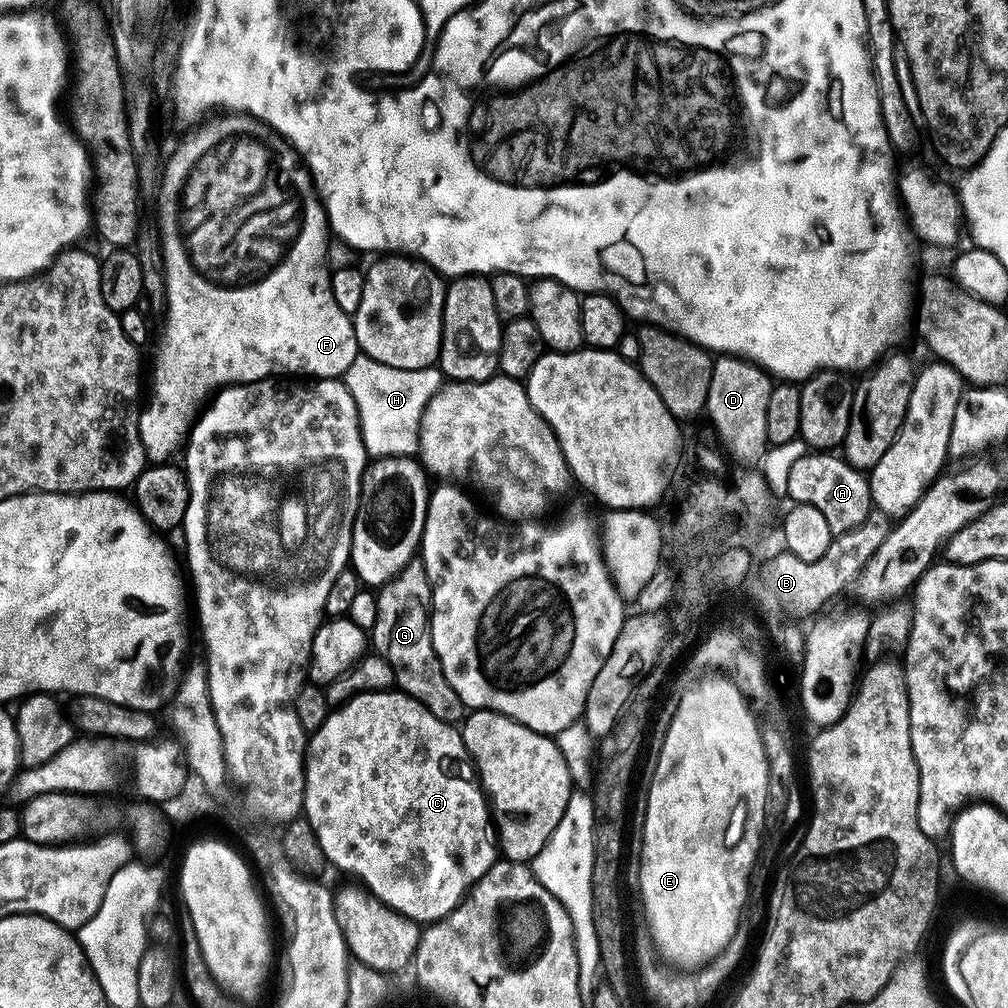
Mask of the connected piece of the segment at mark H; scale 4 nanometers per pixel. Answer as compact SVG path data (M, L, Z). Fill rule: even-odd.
M361 354L354 362L350 362L342 379L350 394L354 394L354 402L358 406L362 442L369 457L415 457L420 447L422 414L442 383L439 367L398 370Z

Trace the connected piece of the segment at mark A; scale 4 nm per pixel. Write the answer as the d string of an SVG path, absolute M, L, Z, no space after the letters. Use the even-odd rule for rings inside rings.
M828 450L809 451L798 458L794 466L790 466L787 499L792 504L814 506L826 517L833 534L849 532L862 526L874 510L867 475L861 469L850 466L843 455Z

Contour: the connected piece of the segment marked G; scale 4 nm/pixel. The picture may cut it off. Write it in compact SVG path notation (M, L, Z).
M413 558L389 584L376 593L376 621L370 629L370 644L375 655L386 658L396 675L395 687L413 696L434 718L459 725L466 715L462 698L446 682L446 674L434 654L432 641L432 583L424 569L423 559Z

